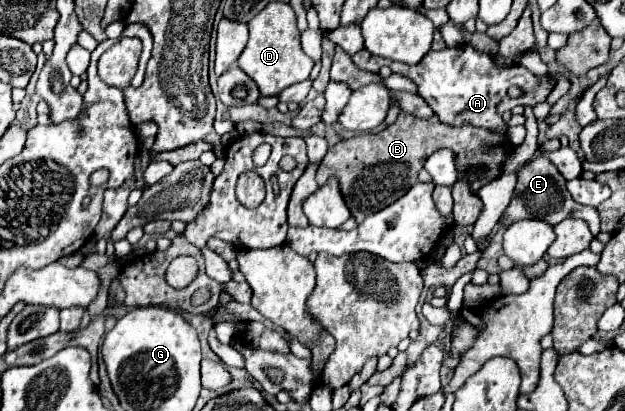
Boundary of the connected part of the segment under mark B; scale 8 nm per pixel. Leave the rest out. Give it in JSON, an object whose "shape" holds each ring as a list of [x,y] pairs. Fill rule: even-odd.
{"shape":[[[400,112],[396,122],[384,128],[382,132],[358,134],[354,138],[342,140],[336,146],[332,146],[318,166],[316,182],[320,186],[330,176],[338,176],[340,190],[344,194],[344,200],[352,216],[358,222],[362,222],[366,216],[394,204],[394,200],[406,194],[418,182],[418,172],[422,170],[426,158],[440,148],[450,148],[460,156],[462,178],[472,176],[478,170],[478,166],[486,168],[482,172],[482,178],[472,182],[474,192],[478,192],[478,188],[484,186],[488,180],[494,180],[500,174],[502,164],[510,156],[510,142],[506,136],[500,136],[496,132],[486,132],[484,128],[474,128],[474,126],[454,128],[442,124],[438,116],[432,116],[428,120],[418,120],[416,116]]]}

